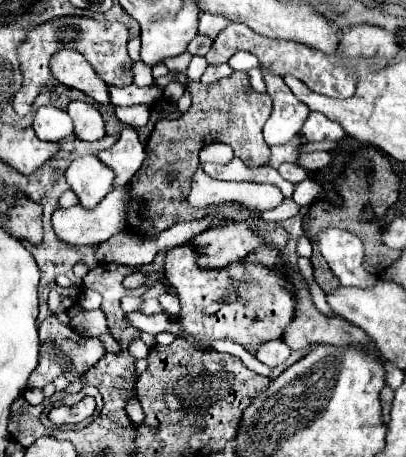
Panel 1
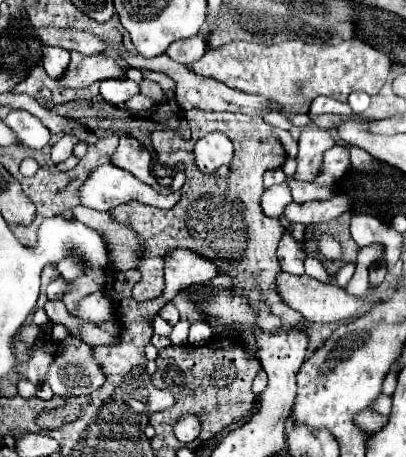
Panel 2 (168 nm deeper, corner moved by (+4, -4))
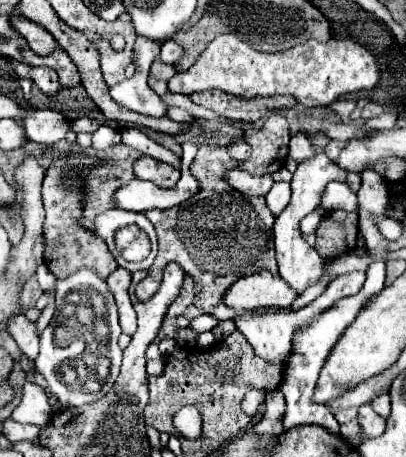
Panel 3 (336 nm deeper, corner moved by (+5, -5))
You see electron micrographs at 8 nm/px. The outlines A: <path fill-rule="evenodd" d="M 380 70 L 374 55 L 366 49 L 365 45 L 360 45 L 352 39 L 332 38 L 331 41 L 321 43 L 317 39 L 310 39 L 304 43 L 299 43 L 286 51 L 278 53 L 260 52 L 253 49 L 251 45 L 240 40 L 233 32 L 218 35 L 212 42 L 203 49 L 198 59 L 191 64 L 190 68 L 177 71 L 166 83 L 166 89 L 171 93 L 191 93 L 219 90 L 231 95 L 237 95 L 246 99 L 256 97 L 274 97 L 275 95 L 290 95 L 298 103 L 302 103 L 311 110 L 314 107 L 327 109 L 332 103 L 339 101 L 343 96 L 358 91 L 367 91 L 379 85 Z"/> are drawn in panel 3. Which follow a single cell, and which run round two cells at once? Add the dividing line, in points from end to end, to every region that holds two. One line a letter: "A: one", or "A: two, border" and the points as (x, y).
A: one

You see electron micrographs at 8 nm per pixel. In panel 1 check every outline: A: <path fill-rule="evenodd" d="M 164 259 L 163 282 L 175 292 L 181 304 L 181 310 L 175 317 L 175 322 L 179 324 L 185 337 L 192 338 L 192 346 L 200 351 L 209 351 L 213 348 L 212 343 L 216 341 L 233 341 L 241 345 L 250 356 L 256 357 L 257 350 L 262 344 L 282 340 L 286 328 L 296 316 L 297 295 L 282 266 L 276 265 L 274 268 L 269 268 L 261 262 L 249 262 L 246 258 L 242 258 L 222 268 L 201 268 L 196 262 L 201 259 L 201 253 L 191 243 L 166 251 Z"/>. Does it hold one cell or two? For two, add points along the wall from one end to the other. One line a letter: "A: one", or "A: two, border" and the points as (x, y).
A: one

